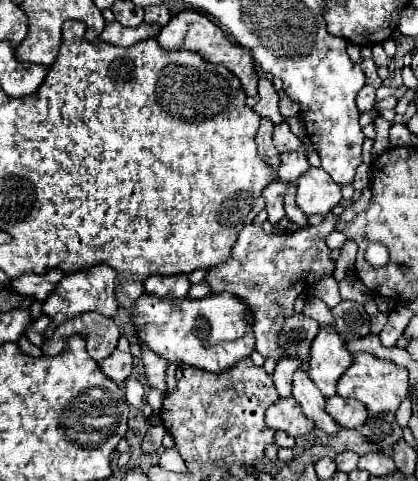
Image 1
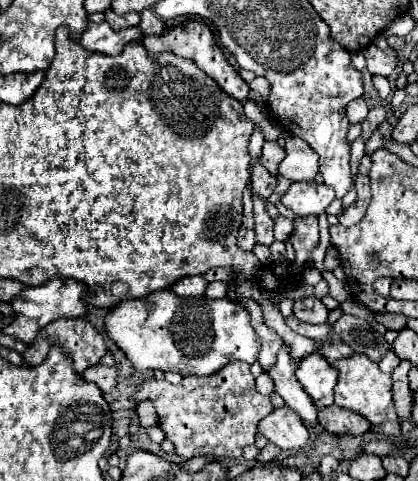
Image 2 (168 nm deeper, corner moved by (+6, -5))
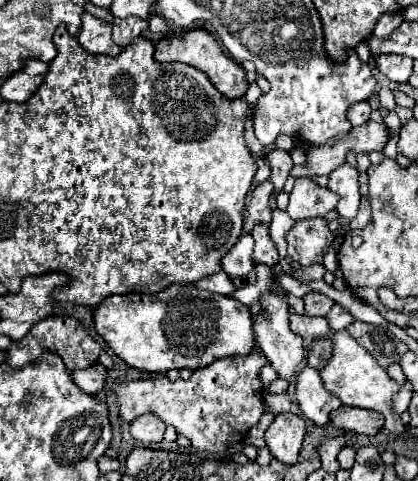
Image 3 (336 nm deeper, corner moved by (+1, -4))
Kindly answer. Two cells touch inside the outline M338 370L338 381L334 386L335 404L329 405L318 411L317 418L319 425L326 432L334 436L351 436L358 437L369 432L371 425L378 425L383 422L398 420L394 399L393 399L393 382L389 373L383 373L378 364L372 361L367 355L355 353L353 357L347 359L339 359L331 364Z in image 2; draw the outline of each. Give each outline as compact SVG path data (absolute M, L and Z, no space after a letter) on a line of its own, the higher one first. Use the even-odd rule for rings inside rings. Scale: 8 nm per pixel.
M355 353L353 357L339 359L331 364L338 370L338 381L334 386L335 405L362 415L371 425L398 420L394 399L393 382L389 373L383 373L378 364L367 355Z
M335 404L319 410L317 418L319 425L334 436L362 436L369 432L371 426L362 415Z

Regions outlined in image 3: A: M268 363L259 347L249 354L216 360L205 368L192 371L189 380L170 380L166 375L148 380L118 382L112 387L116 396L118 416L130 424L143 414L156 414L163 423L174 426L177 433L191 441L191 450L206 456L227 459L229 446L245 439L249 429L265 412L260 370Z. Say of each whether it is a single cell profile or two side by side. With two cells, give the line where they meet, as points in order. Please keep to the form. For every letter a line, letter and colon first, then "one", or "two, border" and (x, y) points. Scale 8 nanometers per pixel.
A: one

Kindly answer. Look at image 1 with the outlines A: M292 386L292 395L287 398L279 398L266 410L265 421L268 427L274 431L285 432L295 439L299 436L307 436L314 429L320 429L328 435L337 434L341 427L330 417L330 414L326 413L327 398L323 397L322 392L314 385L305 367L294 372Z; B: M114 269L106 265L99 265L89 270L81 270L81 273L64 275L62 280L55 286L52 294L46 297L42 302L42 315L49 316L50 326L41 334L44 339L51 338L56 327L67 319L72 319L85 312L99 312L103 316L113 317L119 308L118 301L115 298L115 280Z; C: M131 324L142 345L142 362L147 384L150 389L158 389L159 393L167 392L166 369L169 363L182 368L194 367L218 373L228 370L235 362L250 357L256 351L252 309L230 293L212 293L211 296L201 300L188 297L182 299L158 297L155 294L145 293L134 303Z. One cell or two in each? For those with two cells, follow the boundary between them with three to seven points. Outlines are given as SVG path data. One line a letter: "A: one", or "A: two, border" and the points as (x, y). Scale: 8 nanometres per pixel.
A: two, border (291, 395), (302, 411), (312, 420), (315, 428)
B: one
C: two, border (142, 345), (145, 345), (169, 362)

